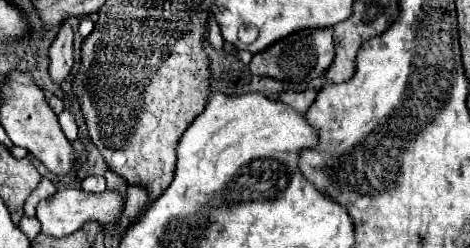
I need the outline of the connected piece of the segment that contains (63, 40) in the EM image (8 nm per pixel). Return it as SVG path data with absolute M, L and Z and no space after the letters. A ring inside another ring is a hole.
M69 20L61 24L61 32L57 34L51 46L51 78L61 84L73 66L73 28Z

